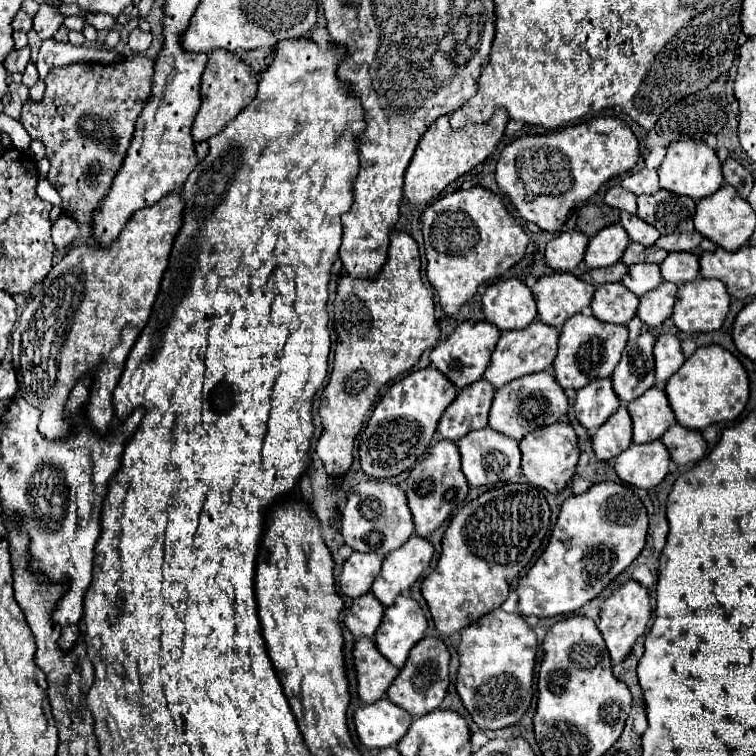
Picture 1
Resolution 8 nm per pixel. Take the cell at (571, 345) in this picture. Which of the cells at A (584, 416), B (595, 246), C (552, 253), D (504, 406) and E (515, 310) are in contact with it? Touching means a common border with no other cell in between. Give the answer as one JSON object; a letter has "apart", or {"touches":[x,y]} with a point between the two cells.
{"A":{"touches":[592,381]},"B":"apart","C":"apart","D":{"touches":[558,382]},"E":"apart"}

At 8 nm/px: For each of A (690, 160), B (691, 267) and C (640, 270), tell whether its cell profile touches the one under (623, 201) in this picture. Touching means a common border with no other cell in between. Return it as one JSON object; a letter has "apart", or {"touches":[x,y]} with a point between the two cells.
{"A":"apart","B":"apart","C":"apart"}

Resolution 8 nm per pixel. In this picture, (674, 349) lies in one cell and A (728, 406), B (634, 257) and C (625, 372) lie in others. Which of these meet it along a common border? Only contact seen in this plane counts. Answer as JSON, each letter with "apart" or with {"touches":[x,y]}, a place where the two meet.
{"A":{"touches":[675,372]},"B":"apart","C":{"touches":[654,361]}}

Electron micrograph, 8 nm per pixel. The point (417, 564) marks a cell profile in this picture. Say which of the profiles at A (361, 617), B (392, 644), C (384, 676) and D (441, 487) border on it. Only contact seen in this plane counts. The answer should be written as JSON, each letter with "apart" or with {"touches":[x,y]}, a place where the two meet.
{"A":{"touches":[378,599]},"B":{"touches":[395,598]},"C":"apart","D":{"touches":[420,536]}}

